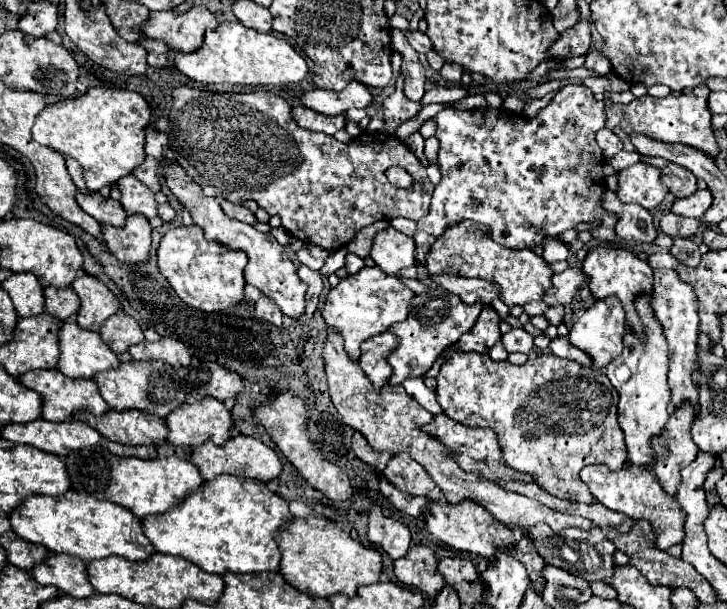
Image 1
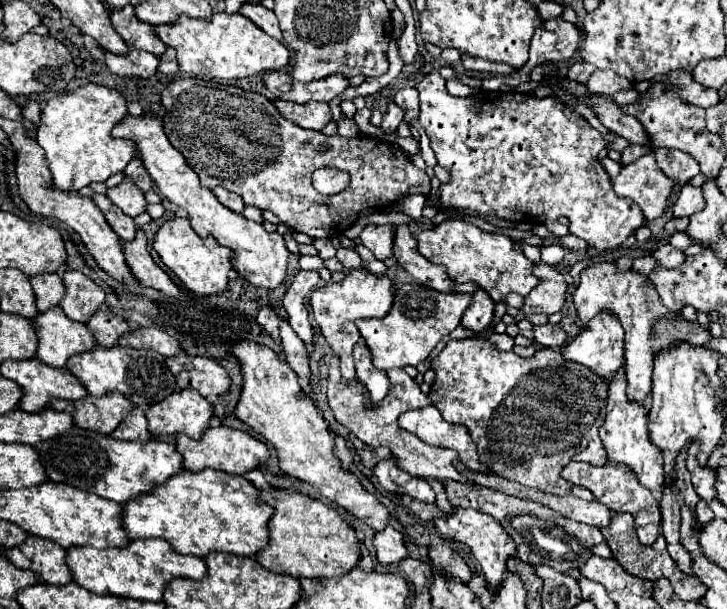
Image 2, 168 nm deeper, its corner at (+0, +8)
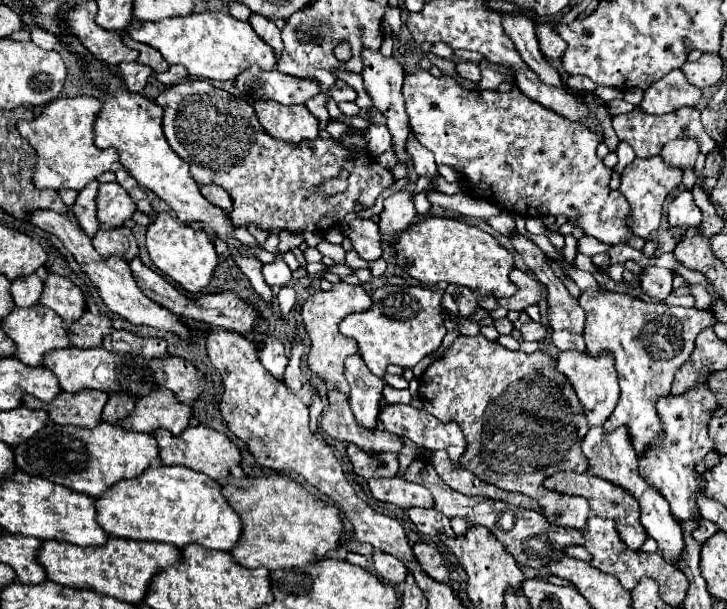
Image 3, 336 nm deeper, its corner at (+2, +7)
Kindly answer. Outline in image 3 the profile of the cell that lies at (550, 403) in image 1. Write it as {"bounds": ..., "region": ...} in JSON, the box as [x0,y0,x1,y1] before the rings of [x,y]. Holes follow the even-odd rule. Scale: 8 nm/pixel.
{"bounds":[420,335,590,531],"region":[[[484,335],[454,339],[444,357],[436,359],[420,377],[420,401],[424,409],[438,421],[454,421],[466,437],[466,451],[460,455],[460,467],[472,471],[478,479],[492,483],[504,491],[518,491],[534,499],[542,509],[540,513],[558,527],[584,531],[590,517],[588,501],[582,497],[568,497],[542,487],[542,481],[560,469],[584,473],[588,461],[582,455],[580,443],[588,431],[584,409],[564,375],[556,371],[556,361],[544,351],[532,355],[524,351],[510,351],[498,341],[488,341]]]}

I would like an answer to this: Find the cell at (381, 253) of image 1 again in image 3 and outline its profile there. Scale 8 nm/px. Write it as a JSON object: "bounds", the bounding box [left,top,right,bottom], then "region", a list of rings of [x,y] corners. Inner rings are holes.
{"bounds":[348,219,382,261],"region":[[[354,219],[348,223],[348,239],[352,243],[352,249],[364,259],[374,261],[380,259],[382,247],[380,247],[380,231],[378,225],[372,219]]]}

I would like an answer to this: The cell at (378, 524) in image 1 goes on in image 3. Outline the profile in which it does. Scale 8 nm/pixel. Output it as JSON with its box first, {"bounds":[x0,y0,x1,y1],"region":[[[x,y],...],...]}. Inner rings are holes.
{"bounds":[374,551,406,585],"region":[[[374,551],[374,569],[378,571],[378,575],[382,575],[382,579],[390,585],[400,585],[404,583],[406,579],[406,569],[404,565],[394,559],[392,555],[388,553],[382,553],[382,551]]]}

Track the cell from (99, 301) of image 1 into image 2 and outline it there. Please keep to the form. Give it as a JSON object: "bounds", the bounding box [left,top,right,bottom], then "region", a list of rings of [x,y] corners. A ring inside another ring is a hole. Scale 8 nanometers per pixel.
{"bounds":[60,270,106,324],"region":[[[66,270],[62,280],[66,286],[66,296],[60,302],[64,314],[76,322],[86,324],[104,304],[106,292],[78,270]]]}

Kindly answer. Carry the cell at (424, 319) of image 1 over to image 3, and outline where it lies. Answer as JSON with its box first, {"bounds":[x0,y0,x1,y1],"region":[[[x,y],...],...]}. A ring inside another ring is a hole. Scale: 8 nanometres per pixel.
{"bounds":[340,285,446,377],"region":[[[384,285],[378,287],[372,297],[372,307],[364,313],[346,315],[340,321],[340,333],[358,341],[360,355],[366,367],[376,375],[384,377],[388,365],[414,367],[426,355],[434,353],[446,335],[442,315],[442,289],[420,287],[420,285]]]}

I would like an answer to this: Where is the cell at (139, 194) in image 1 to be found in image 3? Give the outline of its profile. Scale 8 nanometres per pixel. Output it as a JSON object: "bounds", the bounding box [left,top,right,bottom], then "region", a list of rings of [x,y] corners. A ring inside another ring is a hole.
{"bounds":[96,183,136,229],"region":[[[106,183],[98,187],[96,219],[102,229],[114,229],[124,225],[136,211],[136,203],[128,199],[128,193],[118,183]]]}

